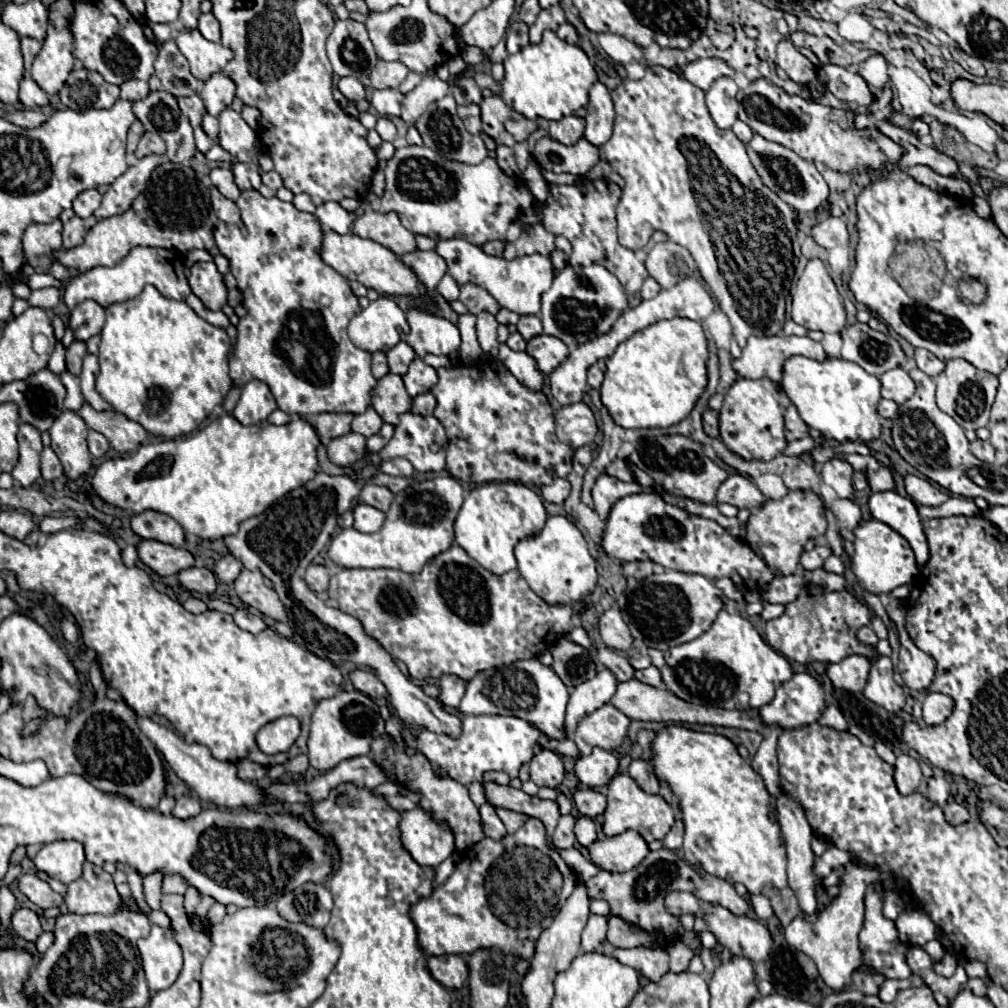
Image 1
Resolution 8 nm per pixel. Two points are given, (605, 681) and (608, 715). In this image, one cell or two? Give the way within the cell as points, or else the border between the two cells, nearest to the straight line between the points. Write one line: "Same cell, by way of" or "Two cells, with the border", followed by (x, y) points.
Two cells, with the border (572, 737), (579, 723), (586, 716), (589, 716), (594, 710), (598, 710), (604, 704), (610, 703)

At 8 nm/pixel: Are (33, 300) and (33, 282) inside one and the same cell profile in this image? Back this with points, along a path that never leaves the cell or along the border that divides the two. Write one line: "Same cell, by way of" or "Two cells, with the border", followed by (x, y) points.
Two cells, with the border (32, 291), (47, 287), (56, 287), (62, 291)

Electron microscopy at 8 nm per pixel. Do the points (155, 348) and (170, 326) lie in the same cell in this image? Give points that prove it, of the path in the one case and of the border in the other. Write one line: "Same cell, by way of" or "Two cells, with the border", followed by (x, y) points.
Same cell, by way of (166, 338)

